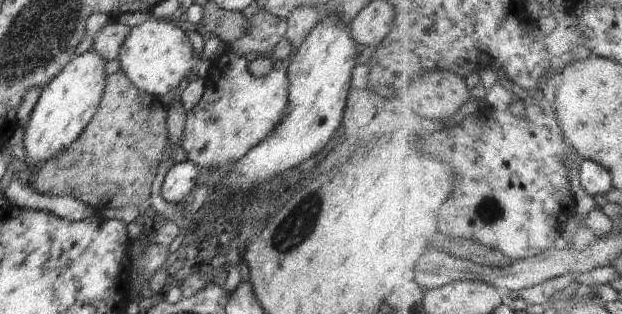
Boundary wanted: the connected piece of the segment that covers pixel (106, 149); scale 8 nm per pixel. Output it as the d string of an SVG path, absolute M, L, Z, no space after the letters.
M120 69L104 77L104 91L100 105L86 124L86 129L78 136L70 147L48 159L35 172L33 179L35 190L42 195L70 196L86 205L92 206L97 212L106 208L134 206L144 211L149 206L152 181L162 155L169 142L167 135L167 108L160 96L138 89Z

